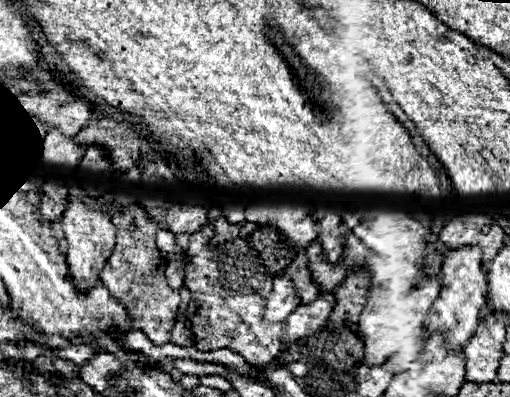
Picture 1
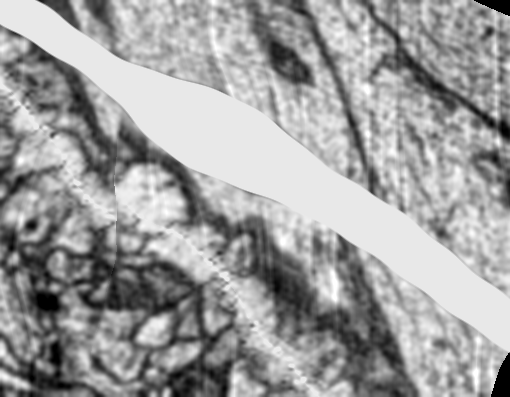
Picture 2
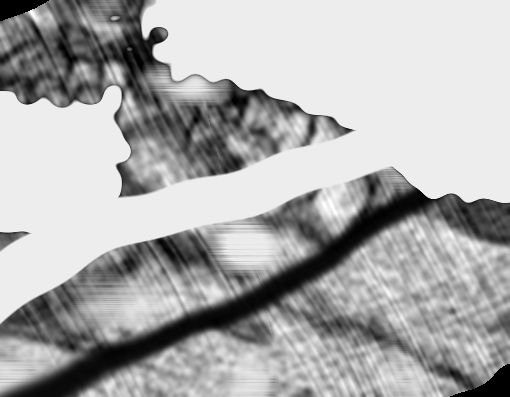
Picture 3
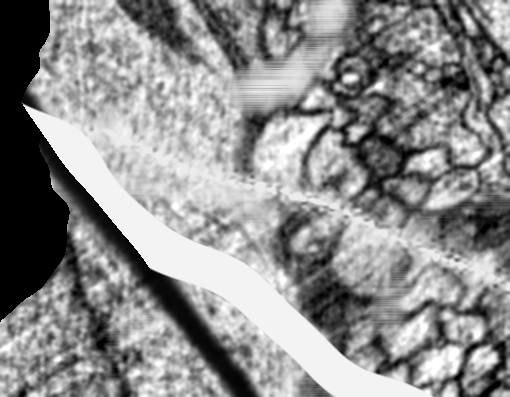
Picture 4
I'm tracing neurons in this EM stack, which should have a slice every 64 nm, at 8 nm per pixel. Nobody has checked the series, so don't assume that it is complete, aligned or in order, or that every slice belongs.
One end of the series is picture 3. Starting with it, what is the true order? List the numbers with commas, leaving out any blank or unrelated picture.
3, 4, 2, 1

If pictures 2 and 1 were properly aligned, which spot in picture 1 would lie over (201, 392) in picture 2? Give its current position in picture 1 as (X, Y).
(333, 361)

